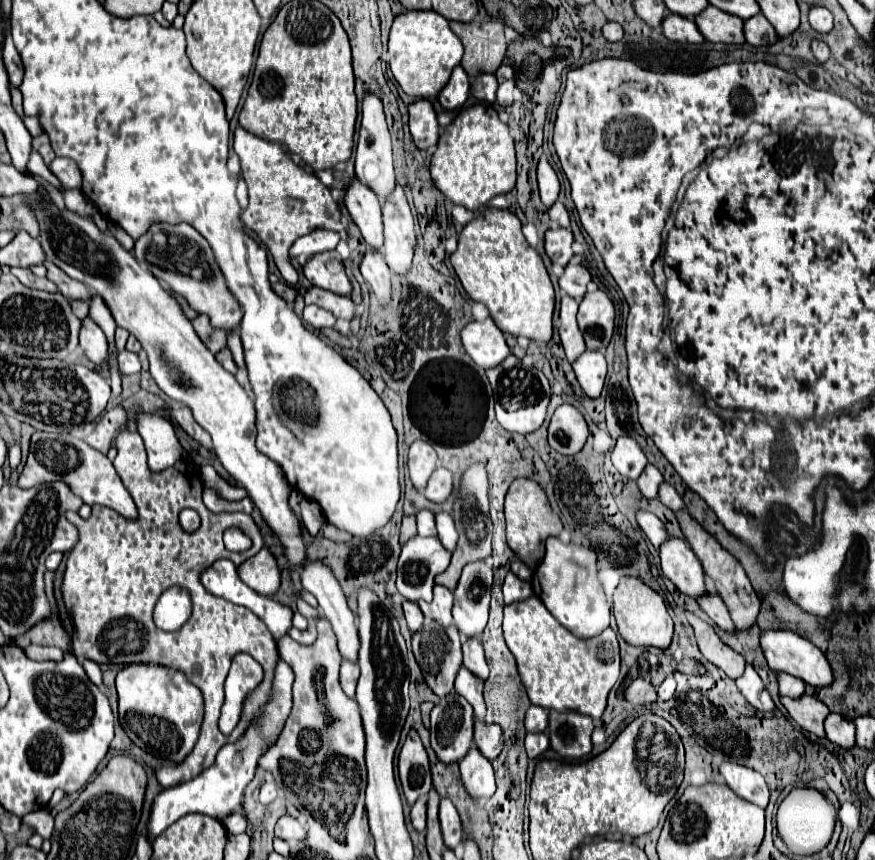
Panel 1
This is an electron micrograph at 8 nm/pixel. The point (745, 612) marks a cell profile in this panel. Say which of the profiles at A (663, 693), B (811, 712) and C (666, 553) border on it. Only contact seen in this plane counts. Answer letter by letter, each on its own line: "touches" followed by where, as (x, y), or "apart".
A: apart
B: apart
C: touches (696, 556)

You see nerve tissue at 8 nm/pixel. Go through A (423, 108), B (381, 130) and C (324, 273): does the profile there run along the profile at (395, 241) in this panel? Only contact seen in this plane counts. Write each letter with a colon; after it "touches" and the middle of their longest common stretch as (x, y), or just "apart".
A: apart
B: touches (391, 194)
C: apart

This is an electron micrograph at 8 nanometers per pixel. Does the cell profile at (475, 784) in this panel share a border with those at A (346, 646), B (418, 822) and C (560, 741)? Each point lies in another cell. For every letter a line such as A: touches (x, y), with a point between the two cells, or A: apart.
A: apart
B: apart
C: apart

